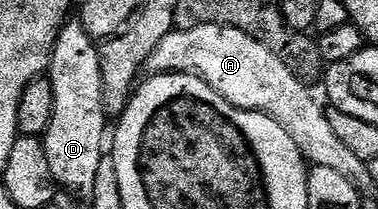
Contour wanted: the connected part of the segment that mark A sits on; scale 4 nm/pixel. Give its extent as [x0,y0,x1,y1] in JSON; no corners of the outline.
[148,26,359,177]

